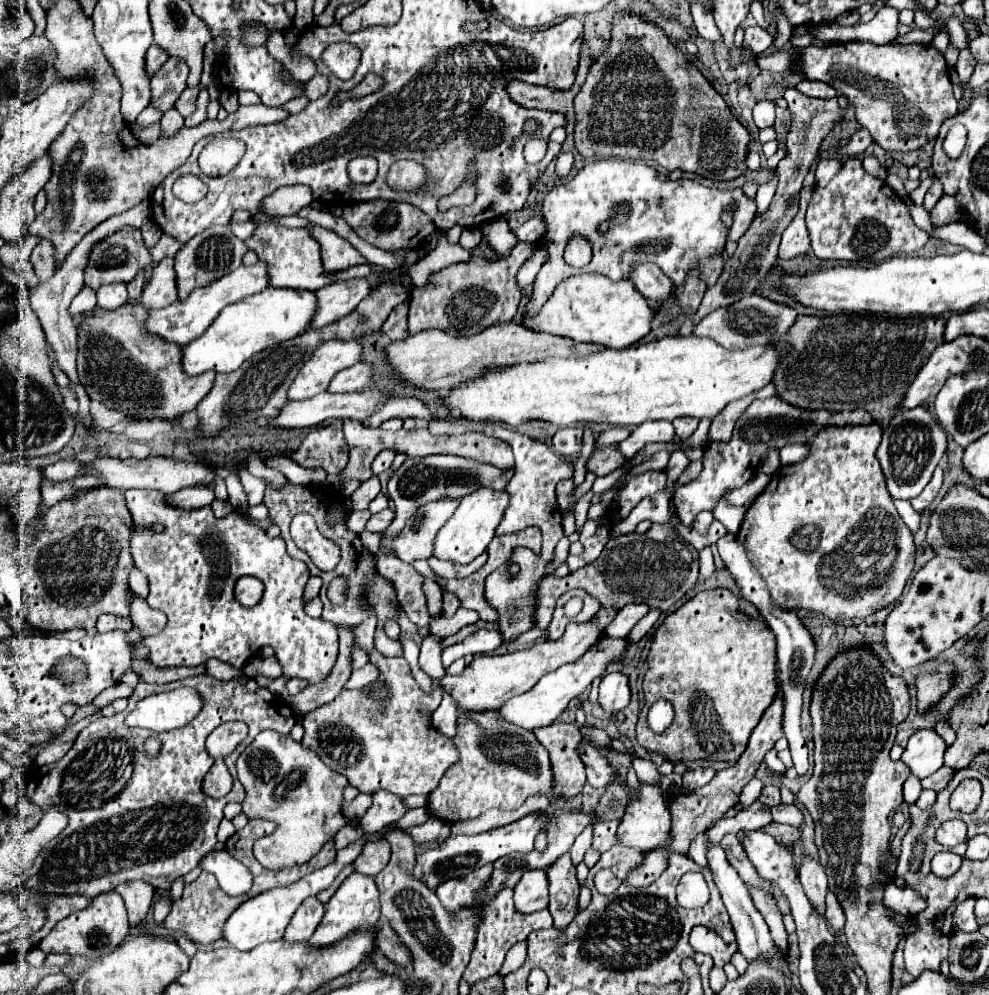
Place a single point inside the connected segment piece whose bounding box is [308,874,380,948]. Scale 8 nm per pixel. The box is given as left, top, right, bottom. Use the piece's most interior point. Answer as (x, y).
(355, 906)

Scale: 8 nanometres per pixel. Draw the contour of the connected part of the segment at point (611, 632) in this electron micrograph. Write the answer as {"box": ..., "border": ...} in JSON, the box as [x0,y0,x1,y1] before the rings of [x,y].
{"box":[606,604,648,638],"border":[[[628,604],[626,608],[622,608],[616,618],[608,624],[606,628],[606,636],[612,638],[626,638],[628,632],[632,630],[632,626],[648,612],[646,604]]]}

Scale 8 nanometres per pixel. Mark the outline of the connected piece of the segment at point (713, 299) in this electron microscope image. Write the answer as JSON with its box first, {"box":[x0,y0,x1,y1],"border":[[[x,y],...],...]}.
{"box":[692,88,844,324],"border":[[[790,88],[790,90],[784,92],[784,100],[788,102],[788,108],[792,112],[792,126],[790,126],[790,132],[786,136],[786,152],[788,152],[788,156],[776,168],[776,172],[778,172],[778,188],[776,188],[774,200],[772,200],[768,212],[764,216],[756,218],[750,224],[748,232],[738,240],[738,248],[736,248],[734,256],[730,256],[724,262],[724,268],[722,268],[722,274],[720,274],[718,282],[706,290],[700,308],[698,308],[696,316],[692,318],[692,324],[698,324],[698,320],[708,316],[716,308],[728,308],[730,304],[738,302],[742,296],[752,294],[758,288],[758,284],[768,276],[768,272],[772,270],[774,262],[778,260],[780,236],[782,236],[782,232],[788,228],[788,224],[792,222],[792,218],[798,212],[798,198],[800,198],[802,182],[804,182],[804,176],[808,174],[814,158],[818,156],[820,142],[824,140],[824,136],[830,130],[834,130],[836,124],[840,124],[844,120],[844,112],[838,106],[836,98],[830,98],[830,100],[808,98],[808,96],[802,96],[802,92],[798,92],[796,88]]]}

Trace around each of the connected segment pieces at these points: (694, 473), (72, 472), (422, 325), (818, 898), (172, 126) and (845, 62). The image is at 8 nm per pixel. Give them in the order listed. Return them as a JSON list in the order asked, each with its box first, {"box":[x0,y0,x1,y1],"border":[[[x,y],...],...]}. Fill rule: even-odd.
[{"box":[678,460,702,484],"border":[[[696,460],[696,462],[690,462],[688,464],[688,468],[680,474],[680,478],[678,478],[678,482],[680,484],[686,484],[686,482],[692,482],[694,478],[698,478],[698,474],[700,474],[700,470],[702,470],[702,460]]]},{"box":[42,462,84,482],"border":[[[56,462],[56,464],[50,464],[42,470],[42,476],[52,480],[52,482],[64,482],[64,480],[72,480],[76,478],[78,474],[84,474],[84,466],[80,462]]]},{"box":[408,242,536,336],"border":[[[518,242],[514,252],[510,252],[510,256],[502,256],[502,260],[472,258],[468,264],[452,264],[440,272],[434,272],[422,288],[412,290],[408,314],[410,334],[440,328],[452,336],[472,336],[490,324],[512,320],[522,300],[516,274],[534,250],[536,244]]]},{"box":[800,856,826,916],"border":[[[804,856],[802,864],[800,864],[800,882],[804,886],[804,892],[808,896],[808,900],[812,902],[812,906],[816,908],[816,912],[820,916],[824,916],[824,898],[826,898],[826,874],[824,868],[820,866],[818,860],[812,860],[810,856]]]},{"box":[160,108,184,136],"border":[[[172,108],[172,110],[168,110],[168,112],[162,116],[160,124],[162,124],[164,136],[172,136],[172,134],[176,134],[178,128],[184,126],[184,118],[176,112],[176,108]]]},{"box":[741,40,958,152],"border":[[[852,40],[842,44],[816,46],[796,50],[776,50],[764,56],[743,48],[741,63],[754,62],[770,72],[802,72],[808,80],[820,80],[834,86],[850,98],[856,110],[856,120],[870,132],[874,142],[886,152],[912,152],[926,146],[938,136],[944,120],[958,114],[952,82],[944,56],[922,44],[872,44]]]}]

